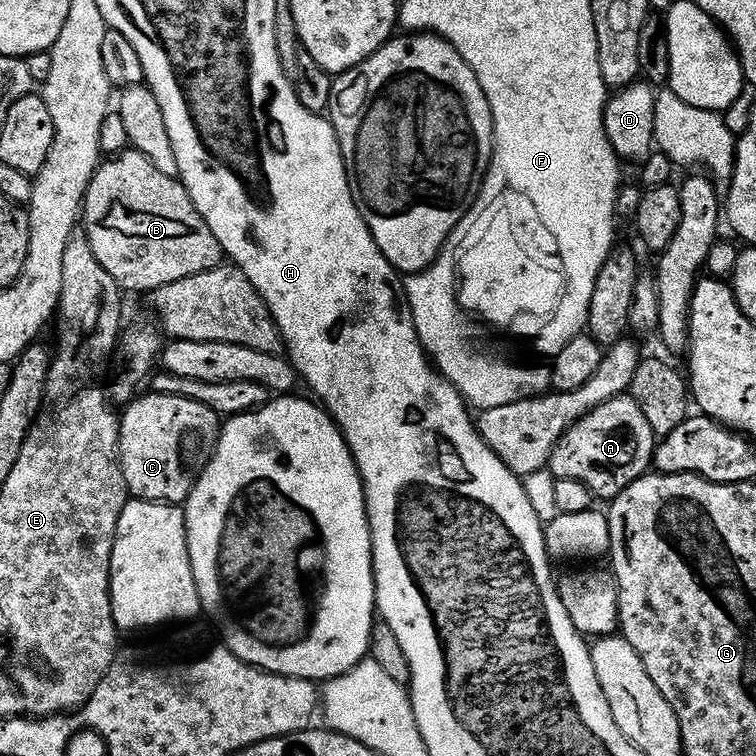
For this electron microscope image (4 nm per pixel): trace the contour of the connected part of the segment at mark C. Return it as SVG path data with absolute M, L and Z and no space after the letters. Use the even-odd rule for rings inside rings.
M145 391L136 397L129 404L123 405L122 411L119 413L120 418L120 469L122 470L122 478L126 482L129 493L137 500L153 500L159 504L178 504L183 505L188 499L190 490L196 484L200 472L208 465L208 459L212 456L212 452L216 449L216 439L220 436L221 417L210 406L206 406L197 400L191 400L185 396L178 396L170 392L153 392Z

